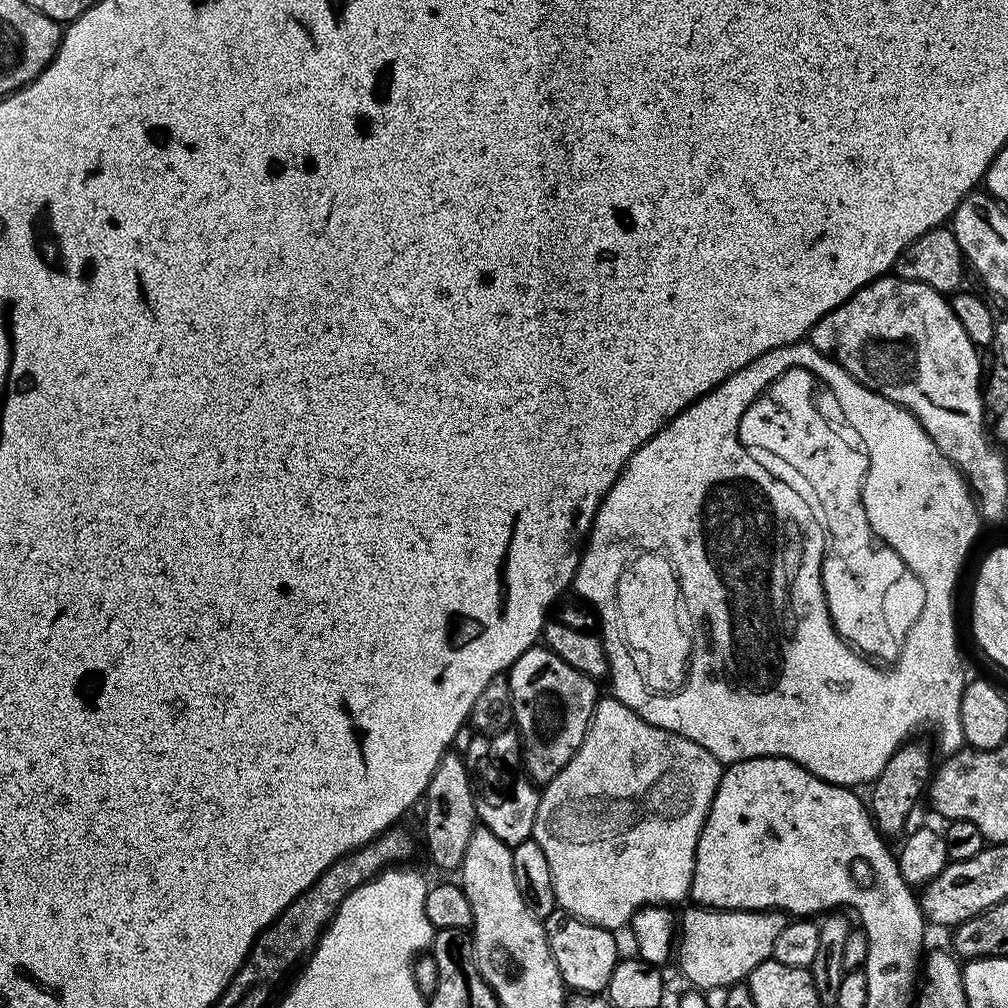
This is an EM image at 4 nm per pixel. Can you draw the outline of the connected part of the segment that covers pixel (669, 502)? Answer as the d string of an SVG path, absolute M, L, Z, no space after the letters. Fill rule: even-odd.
M801 342L801 343L798 343L798 344L788 344L788 345L787 345L787 346L786 346L786 347L784 347L784 348L779 348L779 349L778 349L778 350L770 350L770 351L769 351L769 352L767 352L767 353L766 353L766 354L762 354L762 355L761 355L761 356L759 356L759 357L758 357L758 358L754 358L754 362L750 362L750 363L749 363L749 364L747 364L747 365L746 365L746 366L742 366L742 370L738 370L738 371L737 371L737 372L735 372L735 373L734 373L734 374L730 374L730 378L726 378L726 379L725 379L725 380L724 380L724 381L723 381L723 382L721 382L721 384L719 384L719 385L718 385L718 386L717 386L717 388L715 388L715 389L714 389L714 390L710 390L710 391L709 391L709 392L708 392L708 393L706 393L706 395L705 395L705 396L703 396L703 397L702 397L702 398L698 398L698 399L697 399L697 400L696 400L696 401L694 401L694 402L693 402L693 404L691 404L691 405L690 405L690 407L688 407L688 408L687 408L687 409L686 409L686 410L682 410L682 411L681 411L681 412L680 412L680 413L678 413L678 414L677 414L677 415L676 415L676 416L675 416L675 418L673 418L673 420L672 420L672 421L670 421L670 422L669 422L669 423L668 423L668 424L667 424L667 426L666 426L666 427L664 427L664 428L663 428L663 429L662 429L662 430L658 430L658 434L654 434L654 435L653 435L653 436L651 436L651 437L650 437L650 438L649 438L649 440L647 440L647 442L645 442L645 443L644 443L644 445L642 445L642 447L641 447L641 448L639 448L639 449L638 449L638 450L634 450L634 454L633 454L633 455L632 455L632 457L631 457L631 458L630 458L630 459L628 459L628 461L627 461L627 462L626 462L626 466L625 466L625 467L624 467L624 468L623 468L623 469L622 469L622 471L621 471L621 472L620 472L620 473L619 473L619 474L618 474L618 478L617 478L617 479L616 479L616 481L615 481L615 482L614 482L614 486L610 486L610 490L609 490L609 491L608 491L608 492L607 492L607 494L605 494L605 496L604 496L604 501L602 501L602 502L601 502L601 504L600 504L600 509L599 509L599 510L598 510L598 511L596 511L596 517L595 517L595 518L594 518L594 522L593 522L593 523L592 523L592 531L591 531L591 532L589 532L589 533L588 533L588 535L587 535L587 537L586 537L586 543L585 543L585 544L584 544L584 545L583 545L583 548L582 548L582 551L581 551L581 553L580 553L580 561L579 561L579 562L578 562L578 570L577 570L577 571L576 571L576 577L575 577L575 578L574 578L574 579L573 579L573 580L572 580L572 588L573 588L573 589L574 589L574 592L577 592L577 594L578 594L578 595L580 595L580 596L581 596L581 598L582 598L582 599L584 599L584 600L585 600L585 602L586 602L586 603L588 603L588 604L589 604L589 606L590 606L590 607L592 607L592 608L593 608L593 610L594 610L594 611L596 611L596 616L597 616L597 618L598 618L598 619L600 619L600 628L599 628L599 627L598 627L598 635L599 635L599 637L600 637L600 639L601 639L601 640L603 640L603 642L604 642L604 653L605 653L605 654L606 654L606 658L607 658L607 659L608 659L608 674L607 674L607 679L608 679L608 680L609 680L609 681L611 681L611 680L612 680L612 692L610 692L610 696L611 696L611 699L614 699L614 700L617 700L617 701L618 701L618 702L622 702L622 703L623 703L623 704L625 704L625 705L626 705L626 706L630 706L630 710L634 710L634 714L638 714L638 718L642 718L642 719L643 719L643 720L645 720L645 721L646 721L646 722L650 722L650 726L658 726L658 727L659 727L659 728L661 728L661 729L662 729L662 730L670 730L670 731L671 731L671 732L673 732L673 733L674 733L674 734L678 734L678 735L679 735L679 736L681 736L681 737L682 737L682 738L690 738L690 742L698 742L698 746L702 746L702 750L710 750L710 754L714 754L714 758L718 758L718 759L719 759L719 760L720 760L720 762L721 762L721 765L724 765L724 766L727 766L727 765L730 765L730 764L737 764L737 763L738 763L738 761L739 761L739 760L749 760L749 759L750 759L750 758L762 758L762 757L763 757L763 756L781 756L781 757L782 757L782 758L786 758L786 759L787 759L787 760L792 760L792 761L793 761L793 762L794 762L794 763L796 763L796 764L797 764L797 765L798 765L798 766L802 766L802 767L803 767L803 768L804 768L804 769L806 769L806 771L807 771L807 772L809 772L809 773L810 773L810 774L814 774L814 775L815 775L815 776L817 776L817 777L818 777L818 778L822 778L822 779L823 779L823 780L825 780L825 781L826 781L826 782L830 782L830 783L831 783L831 784L842 784L842 785L845 785L845 786L857 786L857 785L856 785L856 784L864 784L864 786L868 786L868 785L871 785L871 783L872 783L872 781L874 781L874 780L876 780L876 779L877 779L877 778L878 778L878 774L882 774L882 770L883 770L883 769L884 769L884 767L885 767L885 766L886 766L886 762L890 762L890 758L891 758L891 757L892 757L892 756L893 756L893 755L894 755L894 754L895 754L895 753L896 753L896 751L898 751L898 749L899 749L899 748L900 748L900 745L901 745L901 744L903 744L903 743L905 743L905 741L907 741L907 740L908 740L908 739L909 739L909 737L911 737L911 736L908 736L908 735L910 735L910 734L911 734L911 732L916 732L916 731L918 731L918 730L919 730L919 728L924 728L924 727L926 727L926 726L927 726L927 724L929 724L929 726L930 726L930 727L932 727L932 728L933 728L933 730L934 730L934 731L936 731L936 744L937 744L937 746L938 746L938 747L940 747L940 748L941 748L941 750L942 750L942 751L944 751L944 754L951 754L951 753L954 753L954 752L959 752L959 751L960 751L960 749L961 749L961 748L963 748L963 747L965 747L965 743L964 743L964 735L963 735L963 734L962 734L962 718L961 718L961 717L960 717L960 707L961 707L961 706L962 706L962 694L963 694L963 693L964 693L964 686L965 686L965 683L966 683L966 675L965 675L965 676L964 676L964 668L963 668L963 666L962 666L962 665L960 665L960 664L959 664L959 662L958 662L958 661L956 661L956 608L955 608L955 606L954 606L954 605L952 605L952 599L954 599L954 598L955 598L955 596L956 596L956 583L958 583L958 582L959 582L959 580L960 580L960 571L962 571L962 570L963 570L963 568L964 568L964 559L966 559L966 558L967 558L967 556L968 556L968 551L970 551L970 550L971 550L971 548L972 548L972 543L974 543L974 542L975 542L975 540L976 540L976 535L978 535L978 534L979 534L979 532L980 532L980 527L982 527L982 521L981 521L981 518L980 518L980 512L979 512L979 511L978 511L978 509L977 509L977 508L976 508L976 502L975 502L975 499L974 499L974 497L973 497L973 495L972 495L972 493L971 493L971 491L970 491L970 489L969 489L969 487L968 487L968 482L967 482L967 479L966 479L966 477L965 477L965 475L964 475L964 473L963 473L963 472L961 472L961 471L960 471L960 469L959 469L959 468L957 468L957 467L956 467L956 465L954 465L954 464L951 464L951 462L949 462L949 460L948 460L948 459L947 459L947 458L946 458L946 454L942 454L942 450L938 450L938 446L937 446L937 445L936 445L936 443L934 443L934 442L933 442L933 441L932 441L932 439L931 439L931 438L930 438L930 434L926 434L926 430L922 430L922 426L921 426L921 425L920 425L920 424L919 424L919 423L918 423L918 422L917 422L917 420L915 420L915 418L913 418L913 416L912 416L912 415L910 415L910 414L909 414L909 412L907 412L907 410L905 410L905 408L899 408L899 407L898 407L898 406L897 406L897 404L895 404L895 403L894 403L894 402L890 402L890 401L889 401L889 400L887 400L887 398L886 398L886 397L885 397L885 396L883 396L883 395L882 395L882 394L878 394L878 393L877 393L877 392L875 392L875 391L874 391L874 390L870 390L870 389L869 389L869 388L867 388L867 387L866 387L866 386L865 386L865 385L864 385L864 384L863 384L863 383L862 383L862 382L858 382L858 381L857 381L857 380L855 380L855 379L854 379L854 378L853 378L853 376L851 376L851 375L850 375L850 373L849 373L849 372L848 372L848 371L847 371L847 370L845 370L845 368L844 368L844 367L843 367L843 366L841 366L841 364L838 364L838 363L836 363L836 361L835 361L835 359L833 359L833 357L832 357L832 356L831 356L831 355L828 355L828 354L825 354L825 353L823 353L823 352L820 352L820 351L818 351L818 350L817 350L817 349L816 349L816 348L814 348L814 347L812 347L812 345L811 345L811 343L808 343L808 342ZM799 364L804 364L804 368L812 368L812 373L813 373L813 374L818 374L818 378L822 378L822 382L826 382L826 386L830 386L830 390L831 390L831 391L832 391L832 393L833 393L833 394L834 394L834 398L838 398L838 407L836 407L836 416L828 416L828 412L824 412L824 416L820 416L820 420L816 420L816 424L804 424L804 432L808 432L808 440L804 440L804 432L800 432L800 436L796 436L796 432L792 432L792 428L788 428L788 465L790 465L790 466L791 466L791 468L792 468L792 472L793 472L793 473L795 473L795 475L797 475L797 474L798 474L798 475L800 475L800 476L801 476L801 478L802 478L802 479L804 479L804 480L805 480L805 482L806 482L806 483L808 483L808 488L809 488L809 490L810 490L810 491L812 491L812 496L813 496L813 498L814 498L814 499L816 499L816 504L817 504L817 506L818 506L818 507L820 507L820 516L821 516L821 518L822 518L822 519L824 519L824 528L825 528L825 530L826 530L826 531L828 531L828 540L829 540L829 542L830 542L830 543L832 543L832 545L830 545L830 546L829 546L829 548L828 548L828 553L826 553L826 554L825 554L825 556L824 556L824 532L823 532L823 530L822 530L822 529L820 529L820 524L819 524L819 522L818 522L818 521L816 521L816 516L815 516L815 514L814 514L814 513L812 513L812 512L808 512L808 504L807 504L807 502L806 502L806 501L804 501L804 496L803 496L803 494L802 494L802 493L800 493L800 492L799 492L799 490L798 490L798 489L796 489L796 488L791 488L791 486L790 486L790 485L788 485L788 484L787 484L787 482L786 482L786 481L784 481L784 480L787 480L787 479L784 479L784 478L781 478L781 477L780 477L780 476L779 476L779 475L777 475L777 473L775 473L775 472L773 472L773 471L772 471L772 469L771 469L771 467L769 467L769 465L768 465L768 464L767 464L767 463L764 463L764 462L761 462L761 461L758 461L758 460L755 460L755 459L754 459L754 458L750 458L750 454L746 454L746 450L745 450L745 449L744 449L744 447L743 447L743 446L741 446L741 444L740 444L740 423L741 423L741 422L742 422L742 414L746 414L746 410L747 410L747 409L748 409L748 408L749 408L749 407L750 407L750 405L752 405L752 404L753 404L753 403L754 403L754 402L755 402L755 400L756 400L756 399L758 399L758 397L759 397L759 396L761 396L761 395L762 395L762 394L763 394L763 393L764 393L764 391L765 391L765 390L766 390L766 386L770 386L770 382L774 382L774 377L776 377L776 376L777 376L777 374L778 374L778 373L780 373L780 371L782 371L782 370L783 370L783 369L784 369L784 368L788 368L788 367L790 367L790 366L799 366ZM855 431L856 431L856 432L857 432L857 434L858 434L858 435L860 435L860 440L861 440L861 442L862 442L862 443L864 443L864 448L865 448L865 449L864 449L864 448L856 448L856 447L855 447L855 446L854 446L854 445L852 445L852 444L850 444L850 443L849 443L849 442L850 442L850 440L851 440L851 438L852 438L852 437L854 437L854 436L855 436L855 434L856 434L856 432L855 432ZM864 488L865 488L865 490L866 490L866 491L868 491L868 492L876 492L876 532L877 532L877 534L878 534L878 535L880 535L880 536L881 536L881 538L882 538L882 539L884 539L884 540L885 540L885 542L886 542L886 543L888 543L888 544L889 544L889 546L890 546L890 547L892 547L892 548L893 548L893 549L892 549L892 548L890 548L890 547L888 547L888 546L884 546L884 545L882 545L882 544L880 544L880 545L878 545L878 544L874 544L874 540L875 540L875 538L876 538L876 536L875 536L875 534L874 534L874 533L872 533L872 524L871 524L871 522L870 522L870 521L868 521L868 512L867 512L867 510L866 510L866 509L864 509ZM631 548L641 548L641 550L642 550L642 551L644 551L644 553L642 553L642 554L641 554L641 556L636 556L636 557L634 557L634 558L633 558L633 560L632 560L632 561L630 561L630 562L629 562L629 564L628 564L628 551L630 551L630 550L631 550ZM904 564L908 564L908 568L909 568L909 570L910 570L910 571L912 571L912 572L916 572L916 576L917 576L917 577L916 577L916 576L904 576ZM847 643L848 643L848 644L853 644L853 646L854 646L854 647L856 647L856 648L857 648L857 650L858 650L858 651L860 651L860 652L865 652L865 654L866 654L866 655L868 655L868 656L873 656L873 658L874 658L874 659L876 659L876 660L896 660L896 659L898 659L898 658L899 658L899 656L900 656L900 651L902 651L902 650L903 650L903 648L904 648L904 653L902 653L902 654L901 654L901 656L900 656L900 661L898 661L898 662L897 662L897 664L896 664L896 668L888 668L888 669L884 669L884 668L879 668L879 666L878 666L878 665L876 665L876 664L871 664L871 662L870 662L870 661L868 661L868 660L863 660L863 658L862 658L862 657L860 657L860 656L856 656L856 652L855 652L855 650L854 650L854 649L852 649L852 648L851 648L851 646L850 646L850 645L848 645L848 644L847 644Z

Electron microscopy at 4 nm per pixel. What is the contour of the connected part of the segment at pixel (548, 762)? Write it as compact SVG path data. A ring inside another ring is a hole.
M543 646L526 650L506 673L512 699L512 718L522 745L522 768L527 779L537 786L551 782L574 758L598 699L597 681L574 670L558 654Z

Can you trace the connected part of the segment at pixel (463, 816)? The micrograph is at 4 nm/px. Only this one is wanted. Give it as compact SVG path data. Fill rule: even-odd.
M456 750L444 753L438 762L434 774L422 797L424 804L424 844L428 847L428 856L440 868L459 869L466 854L466 845L470 834L478 826L472 783L468 777L468 765L465 757L460 757Z

